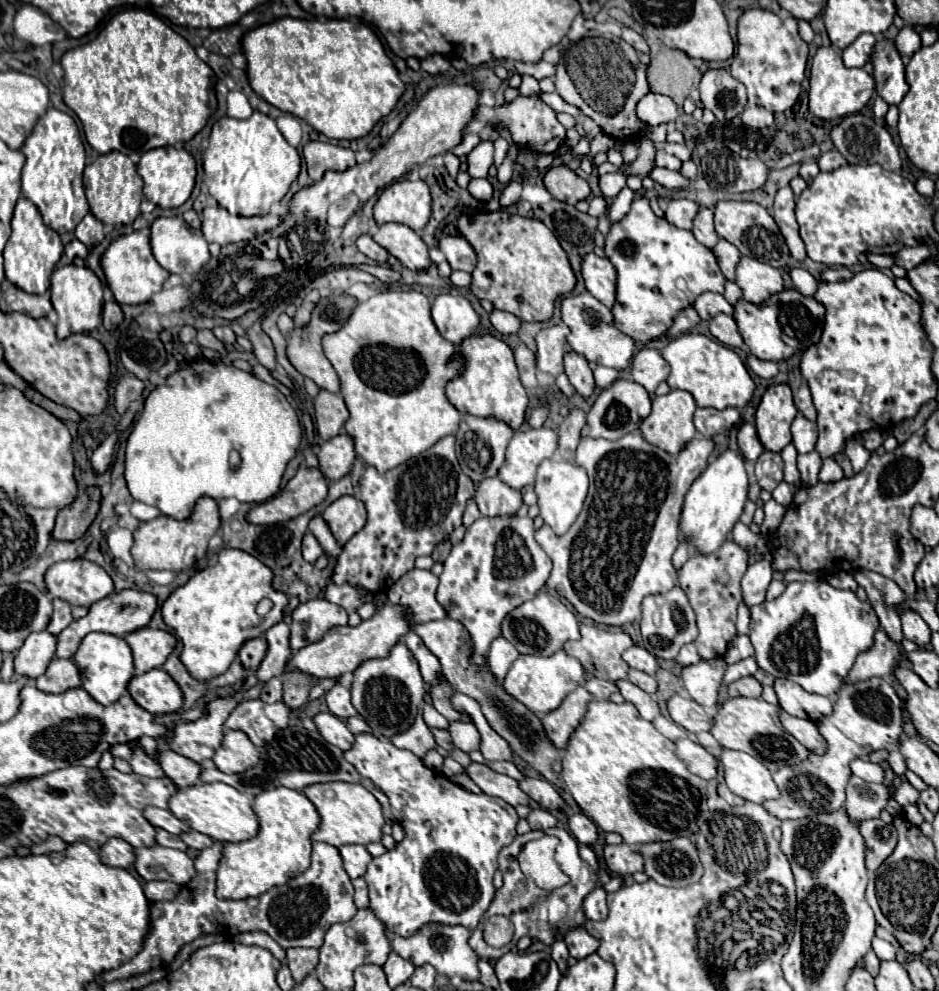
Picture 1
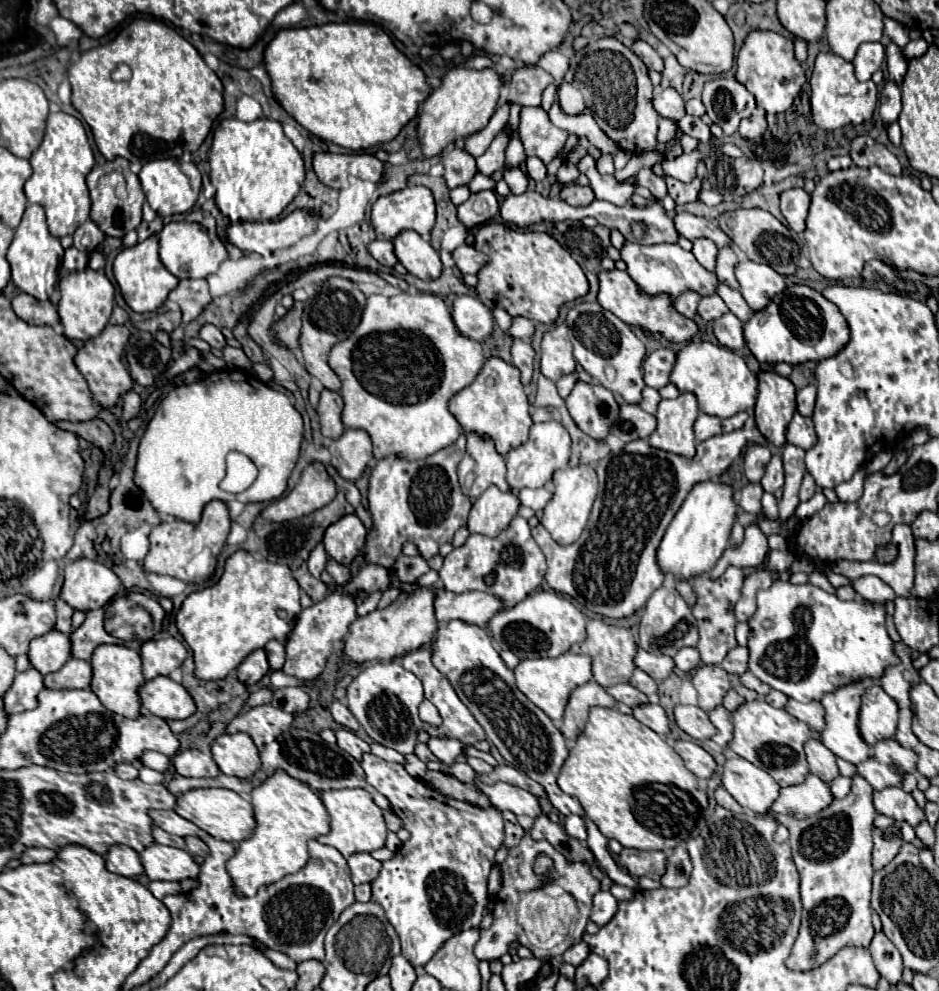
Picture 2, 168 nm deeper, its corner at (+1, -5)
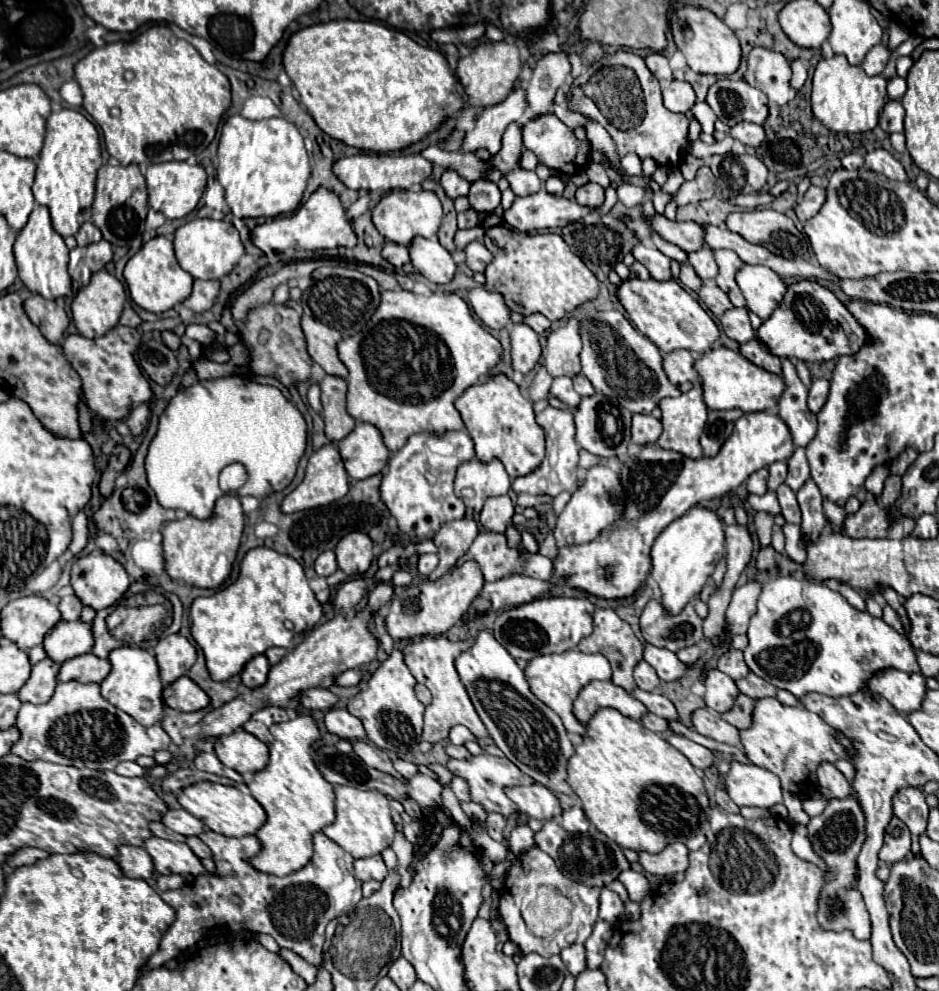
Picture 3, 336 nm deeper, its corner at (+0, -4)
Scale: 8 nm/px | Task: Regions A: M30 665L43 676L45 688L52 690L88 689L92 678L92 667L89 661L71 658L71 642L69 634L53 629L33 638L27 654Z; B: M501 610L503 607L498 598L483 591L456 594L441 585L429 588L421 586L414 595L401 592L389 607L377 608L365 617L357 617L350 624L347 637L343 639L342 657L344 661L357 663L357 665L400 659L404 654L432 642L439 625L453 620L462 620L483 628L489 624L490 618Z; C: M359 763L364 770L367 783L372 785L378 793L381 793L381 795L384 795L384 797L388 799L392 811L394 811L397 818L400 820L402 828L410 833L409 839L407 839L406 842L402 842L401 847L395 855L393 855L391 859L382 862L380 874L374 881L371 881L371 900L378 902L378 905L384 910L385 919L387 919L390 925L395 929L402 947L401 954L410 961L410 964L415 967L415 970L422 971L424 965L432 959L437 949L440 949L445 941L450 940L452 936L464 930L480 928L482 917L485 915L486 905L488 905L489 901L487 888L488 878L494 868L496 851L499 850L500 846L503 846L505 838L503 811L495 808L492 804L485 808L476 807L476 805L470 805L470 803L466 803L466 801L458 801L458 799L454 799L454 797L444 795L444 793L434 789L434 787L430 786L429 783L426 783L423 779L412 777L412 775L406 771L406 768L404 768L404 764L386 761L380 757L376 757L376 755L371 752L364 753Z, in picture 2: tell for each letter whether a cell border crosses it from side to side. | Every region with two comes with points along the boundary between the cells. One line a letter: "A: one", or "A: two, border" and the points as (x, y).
A: two, border (71, 658), (54, 672), (47, 672), (43, 676)
B: two, border (430, 587), (433, 595), (433, 612), (435, 620), (439, 624)
C: one

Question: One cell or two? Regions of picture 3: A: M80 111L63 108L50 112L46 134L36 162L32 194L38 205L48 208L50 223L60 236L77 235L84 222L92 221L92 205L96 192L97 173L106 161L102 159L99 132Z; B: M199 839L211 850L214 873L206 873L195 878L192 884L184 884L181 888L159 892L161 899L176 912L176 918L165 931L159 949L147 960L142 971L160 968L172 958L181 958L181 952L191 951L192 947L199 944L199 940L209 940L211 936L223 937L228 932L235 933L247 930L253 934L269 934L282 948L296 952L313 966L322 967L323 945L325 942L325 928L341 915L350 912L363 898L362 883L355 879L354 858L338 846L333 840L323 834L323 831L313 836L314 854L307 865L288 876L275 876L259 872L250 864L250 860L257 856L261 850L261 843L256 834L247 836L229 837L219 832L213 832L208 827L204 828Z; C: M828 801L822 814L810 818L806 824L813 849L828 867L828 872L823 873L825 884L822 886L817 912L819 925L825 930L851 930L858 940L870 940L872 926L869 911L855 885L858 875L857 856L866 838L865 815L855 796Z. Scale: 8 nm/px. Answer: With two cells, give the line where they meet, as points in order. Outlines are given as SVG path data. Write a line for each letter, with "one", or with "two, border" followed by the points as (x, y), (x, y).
A: one
B: one
C: one

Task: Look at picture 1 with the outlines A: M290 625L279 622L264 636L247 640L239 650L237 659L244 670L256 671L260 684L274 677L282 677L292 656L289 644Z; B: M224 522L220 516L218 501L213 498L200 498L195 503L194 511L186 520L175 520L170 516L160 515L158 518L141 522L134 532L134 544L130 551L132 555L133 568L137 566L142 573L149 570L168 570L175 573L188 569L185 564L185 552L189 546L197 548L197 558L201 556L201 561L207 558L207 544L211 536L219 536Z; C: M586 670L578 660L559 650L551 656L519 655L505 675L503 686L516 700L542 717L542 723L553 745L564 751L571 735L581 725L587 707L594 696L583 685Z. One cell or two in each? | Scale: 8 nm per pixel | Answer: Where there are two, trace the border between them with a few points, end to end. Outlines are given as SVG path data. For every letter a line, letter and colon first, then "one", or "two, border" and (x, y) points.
A: two, border (264, 636), (267, 647), (265, 655), (256, 671)
B: one
C: two, border (582, 684), (578, 685), (557, 707), (542, 717)

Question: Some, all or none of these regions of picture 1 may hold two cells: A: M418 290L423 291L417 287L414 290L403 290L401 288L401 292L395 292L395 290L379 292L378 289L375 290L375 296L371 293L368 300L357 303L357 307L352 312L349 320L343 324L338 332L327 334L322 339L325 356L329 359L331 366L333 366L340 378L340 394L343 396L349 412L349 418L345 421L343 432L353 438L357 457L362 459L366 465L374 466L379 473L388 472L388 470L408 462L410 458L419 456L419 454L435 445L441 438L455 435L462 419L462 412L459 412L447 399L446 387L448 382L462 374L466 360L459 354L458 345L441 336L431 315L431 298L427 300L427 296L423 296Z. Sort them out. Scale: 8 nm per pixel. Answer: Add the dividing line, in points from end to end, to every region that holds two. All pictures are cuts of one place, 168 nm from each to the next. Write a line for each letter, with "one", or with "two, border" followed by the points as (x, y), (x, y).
A: one

